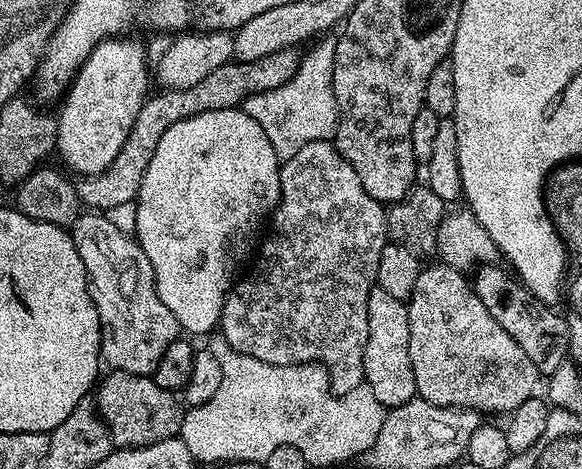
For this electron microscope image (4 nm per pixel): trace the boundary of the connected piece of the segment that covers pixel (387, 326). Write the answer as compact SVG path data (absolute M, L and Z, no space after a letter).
M374 286L367 298L367 322L367 346L363 354L364 387L379 398L386 410L398 408L417 396L415 370L411 370L409 353L409 309L406 301Z

